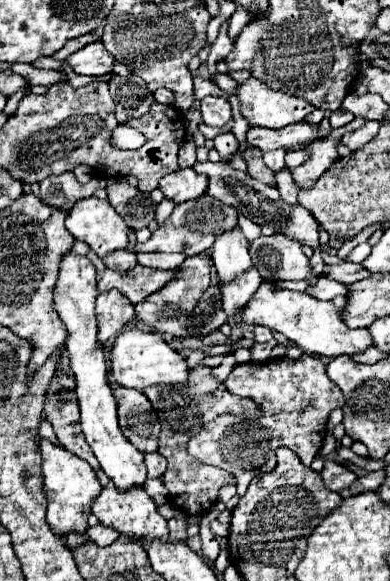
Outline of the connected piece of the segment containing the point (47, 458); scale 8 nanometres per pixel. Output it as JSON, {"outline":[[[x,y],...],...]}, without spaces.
{"outline":[[[39,439],[41,455],[43,455],[43,475],[45,475],[45,495],[49,499],[47,507],[47,523],[59,535],[65,537],[69,533],[85,533],[89,529],[87,517],[91,515],[91,503],[101,493],[101,483],[85,459],[69,453],[63,447],[57,447],[45,439]]]}

